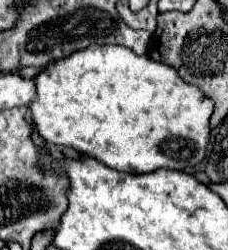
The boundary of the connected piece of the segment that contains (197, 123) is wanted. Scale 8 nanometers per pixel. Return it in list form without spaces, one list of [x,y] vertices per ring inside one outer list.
[[[92,45],[50,63],[36,77],[36,99],[30,103],[30,115],[46,143],[74,147],[116,171],[132,175],[142,175],[162,167],[182,171],[204,161],[212,111],[212,99],[186,83],[176,69],[116,45]]]

